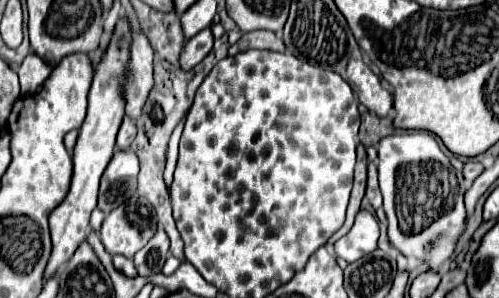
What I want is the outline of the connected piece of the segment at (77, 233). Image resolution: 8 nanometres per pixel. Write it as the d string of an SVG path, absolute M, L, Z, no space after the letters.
M125 19L117 21L115 33L111 37L111 43L107 51L103 53L103 61L99 63L91 89L89 89L89 107L87 117L79 129L79 137L73 149L73 177L69 191L65 199L51 211L49 215L49 229L51 229L51 241L53 251L49 257L49 263L43 273L43 281L51 279L65 263L71 259L75 249L81 241L85 241L89 233L89 215L97 207L97 191L99 191L99 179L109 165L113 153L115 153L115 135L119 131L119 123L123 121L123 75L127 71L127 59L129 59L129 43L131 43L131 29Z

